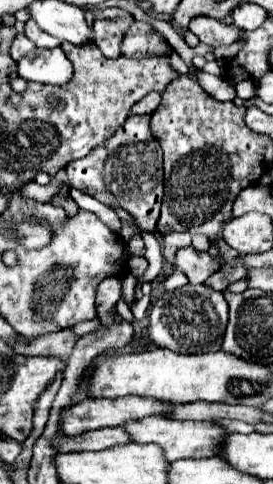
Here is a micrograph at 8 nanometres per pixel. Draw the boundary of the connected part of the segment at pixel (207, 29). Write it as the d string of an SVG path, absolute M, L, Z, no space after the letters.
M199 16L193 18L189 24L189 30L207 46L217 48L223 44L233 44L239 36L239 28L237 26L225 26L215 18L207 18L207 16Z

